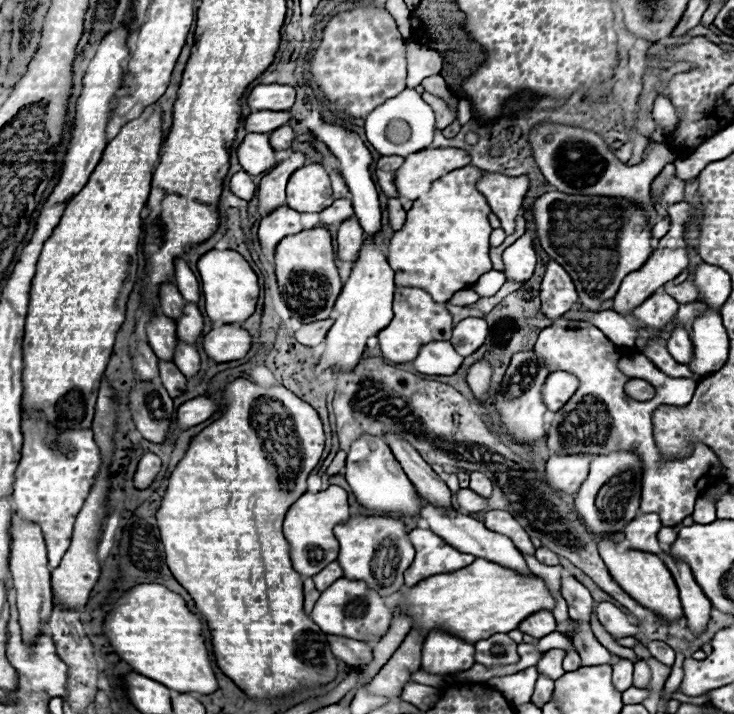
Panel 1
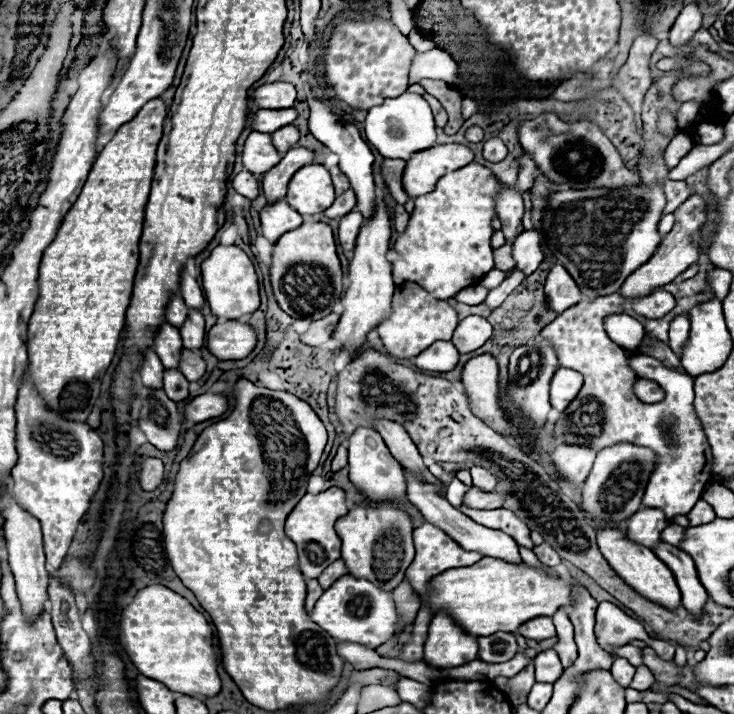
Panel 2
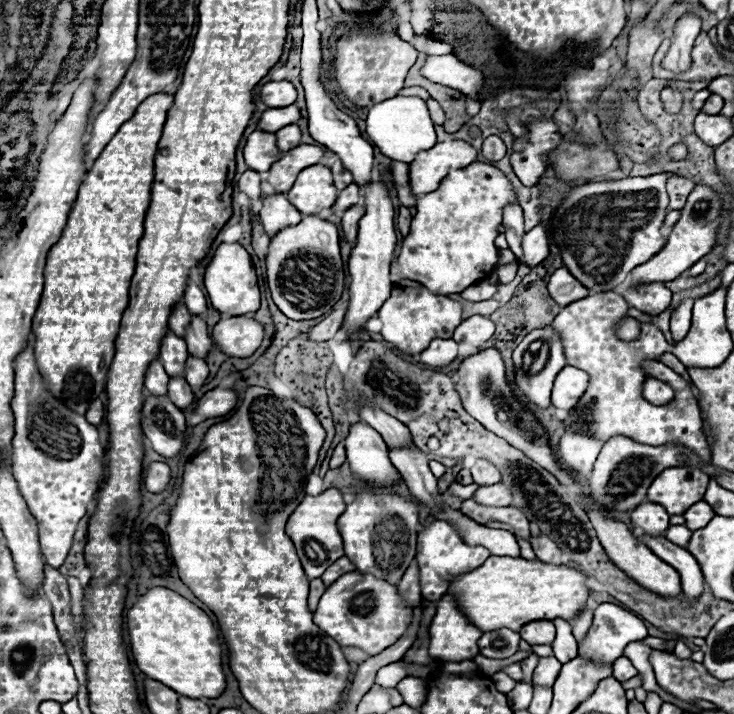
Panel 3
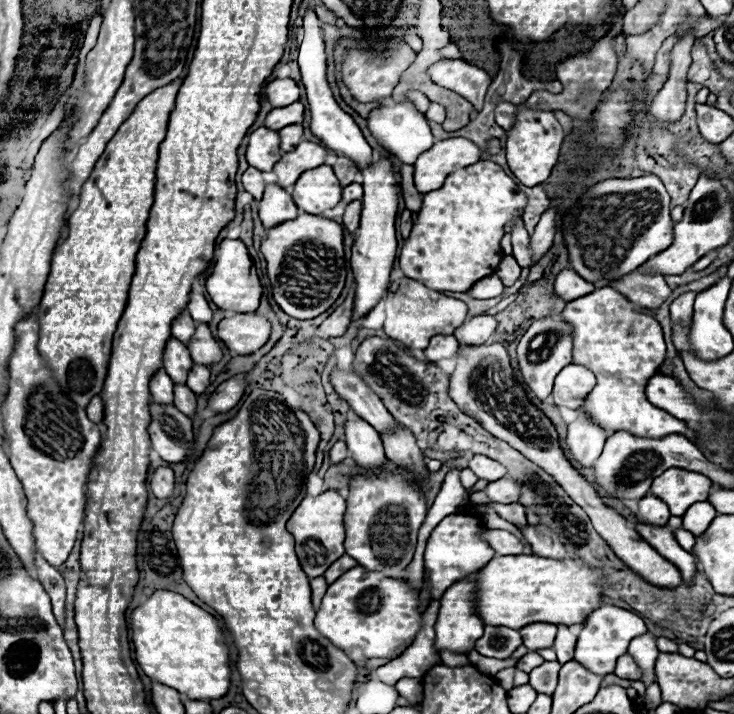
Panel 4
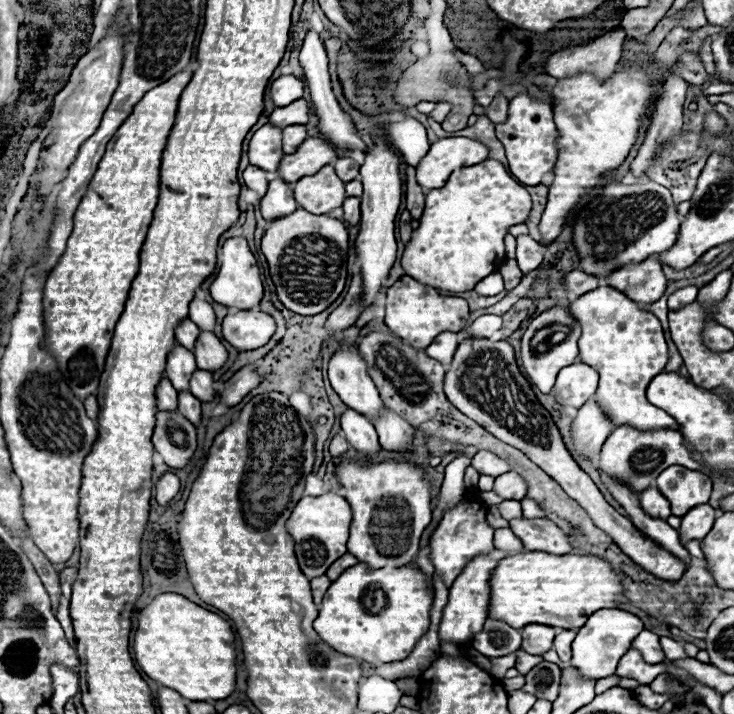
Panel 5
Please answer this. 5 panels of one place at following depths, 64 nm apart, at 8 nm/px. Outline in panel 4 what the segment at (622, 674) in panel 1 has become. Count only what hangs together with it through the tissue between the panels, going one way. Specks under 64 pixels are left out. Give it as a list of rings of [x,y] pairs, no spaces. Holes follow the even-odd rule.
[[[624,654],[618,660],[614,674],[624,678],[624,680],[642,680],[642,670],[640,670],[640,666],[634,662],[634,658],[630,654]]]

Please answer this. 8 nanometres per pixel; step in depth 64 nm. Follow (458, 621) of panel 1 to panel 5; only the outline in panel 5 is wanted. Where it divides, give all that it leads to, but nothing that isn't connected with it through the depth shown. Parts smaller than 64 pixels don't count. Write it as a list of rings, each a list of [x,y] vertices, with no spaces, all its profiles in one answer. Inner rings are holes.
[[[526,552],[514,554],[498,562],[494,576],[490,580],[492,600],[490,600],[490,618],[502,618],[512,624],[512,628],[524,628],[524,624],[552,624],[554,628],[574,630],[582,628],[588,616],[602,608],[618,608],[624,596],[624,586],[618,572],[602,556],[582,556],[582,554],[548,554],[548,552]]]

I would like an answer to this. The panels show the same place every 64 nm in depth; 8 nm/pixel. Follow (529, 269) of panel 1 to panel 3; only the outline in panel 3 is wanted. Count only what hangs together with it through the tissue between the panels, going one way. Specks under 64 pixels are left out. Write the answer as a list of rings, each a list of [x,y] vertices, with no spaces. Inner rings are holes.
[[[538,224],[530,232],[526,232],[524,240],[522,240],[522,250],[524,250],[522,264],[530,266],[530,268],[538,266],[550,252],[550,248],[548,248],[548,228],[544,224]]]

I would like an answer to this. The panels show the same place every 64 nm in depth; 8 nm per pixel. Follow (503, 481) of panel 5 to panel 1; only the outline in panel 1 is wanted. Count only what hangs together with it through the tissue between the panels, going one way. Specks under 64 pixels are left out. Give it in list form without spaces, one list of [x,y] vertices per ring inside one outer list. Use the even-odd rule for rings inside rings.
[[[462,488],[462,490],[458,492],[460,512],[464,512],[464,514],[470,514],[470,512],[482,512],[482,510],[488,508],[488,502],[490,502],[490,498],[478,496],[478,494],[472,492],[470,488]]]

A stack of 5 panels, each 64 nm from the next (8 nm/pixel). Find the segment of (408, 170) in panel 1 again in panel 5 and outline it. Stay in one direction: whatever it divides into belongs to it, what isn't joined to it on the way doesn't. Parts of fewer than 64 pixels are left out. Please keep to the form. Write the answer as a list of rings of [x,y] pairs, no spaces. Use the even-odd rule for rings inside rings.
[[[452,136],[440,138],[430,144],[428,154],[420,160],[416,168],[418,184],[426,190],[440,188],[452,174],[452,170],[460,166],[480,164],[488,158],[488,148],[472,138]]]

